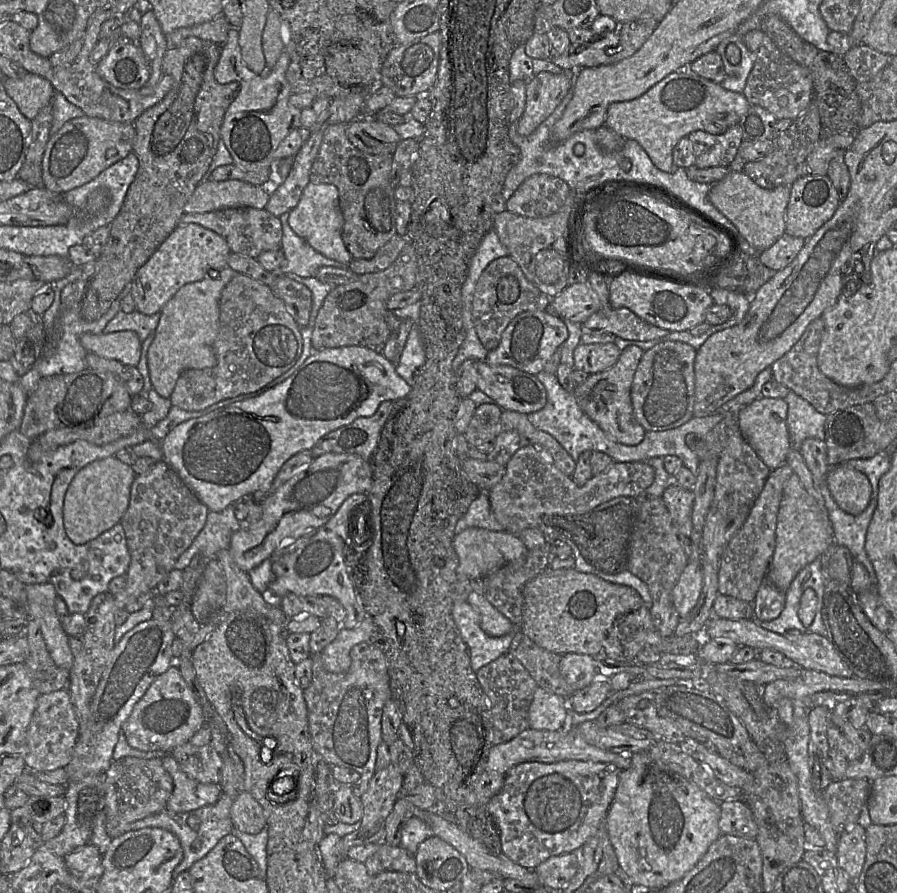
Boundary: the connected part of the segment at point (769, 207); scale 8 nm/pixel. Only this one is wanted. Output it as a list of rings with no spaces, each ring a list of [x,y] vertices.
[[[730,172],[713,184],[708,198],[711,204],[737,228],[741,237],[759,254],[785,233],[785,212],[791,186],[764,189],[743,172]]]

